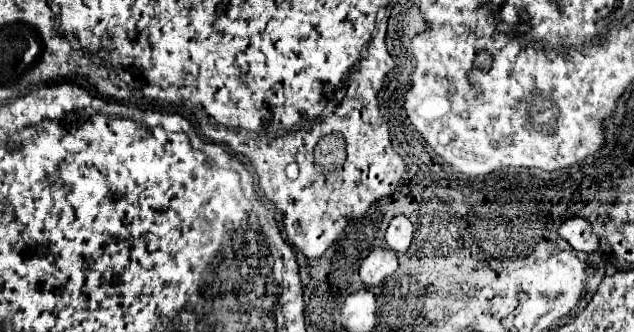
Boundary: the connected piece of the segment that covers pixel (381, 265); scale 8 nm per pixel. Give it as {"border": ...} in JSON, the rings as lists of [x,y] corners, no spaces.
{"border":[[[375,248],[371,254],[361,262],[361,280],[367,288],[383,282],[387,276],[391,276],[397,270],[397,254],[389,248]]]}

